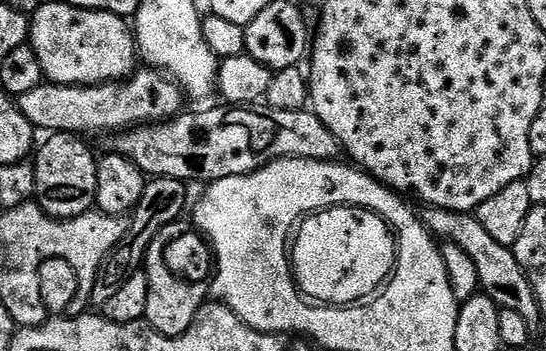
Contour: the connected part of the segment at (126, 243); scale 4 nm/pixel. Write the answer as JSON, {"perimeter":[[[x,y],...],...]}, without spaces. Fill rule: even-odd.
{"perimeter":[[[150,178],[144,188],[144,196],[140,196],[140,204],[132,212],[126,227],[126,235],[118,241],[114,251],[102,269],[96,272],[96,280],[92,284],[90,301],[95,307],[108,304],[108,299],[120,289],[132,275],[143,269],[146,250],[155,238],[163,233],[165,226],[170,226],[186,210],[187,183],[178,178]]]}

